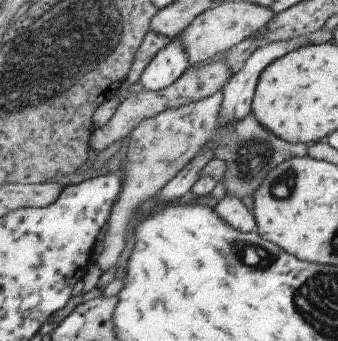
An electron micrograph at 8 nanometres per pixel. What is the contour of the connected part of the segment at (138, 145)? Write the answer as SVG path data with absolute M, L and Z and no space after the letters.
M220 90L200 102L170 108L162 114L156 114L152 118L146 118L134 128L128 137L128 150L126 159L126 179L123 182L123 191L115 210L109 220L109 229L105 236L104 252L98 256L98 266L104 270L116 266L118 258L122 256L122 250L128 244L128 232L134 218L140 215L140 208L144 202L152 200L174 176L204 148L212 146L216 150L216 157L228 162L228 170L223 176L227 195L244 198L254 196L256 190L263 184L266 176L276 168L278 164L286 160L295 159L309 154L310 145L304 143L290 144L278 138L275 132L264 128L254 111L244 120L232 122L228 126L220 124L220 108L224 103L224 91Z

